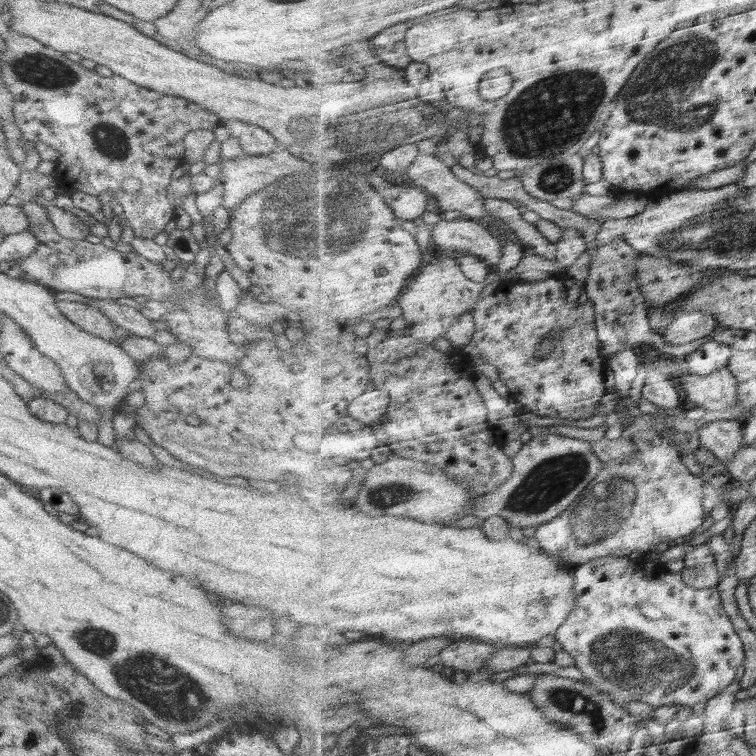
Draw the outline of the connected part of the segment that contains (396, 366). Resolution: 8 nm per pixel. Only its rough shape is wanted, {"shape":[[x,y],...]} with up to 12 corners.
{"shape":[[412,334],[364,354],[398,455],[477,494],[515,464],[465,354]]}

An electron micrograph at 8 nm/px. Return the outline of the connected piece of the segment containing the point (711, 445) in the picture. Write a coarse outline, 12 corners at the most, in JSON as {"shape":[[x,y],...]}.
{"shape":[[744,419],[708,423],[702,446],[729,466],[747,446]]}

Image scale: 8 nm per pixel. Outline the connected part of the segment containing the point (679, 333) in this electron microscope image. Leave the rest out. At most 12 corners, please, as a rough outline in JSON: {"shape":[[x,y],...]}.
{"shape":[[686,312],[664,336],[680,346],[711,336],[714,314]]}

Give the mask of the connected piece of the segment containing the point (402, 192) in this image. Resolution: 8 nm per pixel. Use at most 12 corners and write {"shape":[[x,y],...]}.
{"shape":[[419,187],[384,188],[396,218],[416,220],[436,201]]}

